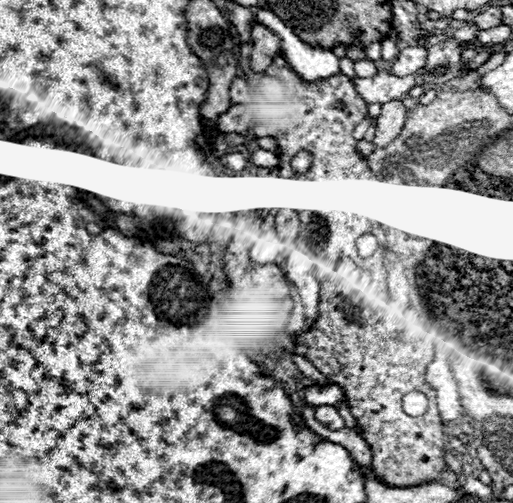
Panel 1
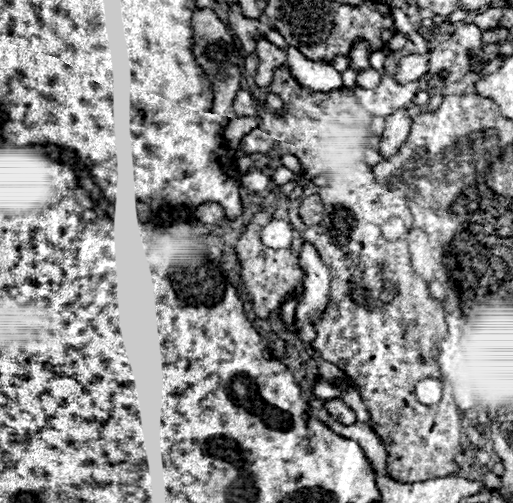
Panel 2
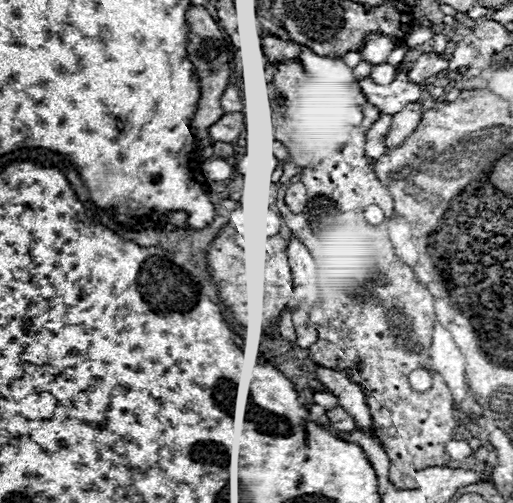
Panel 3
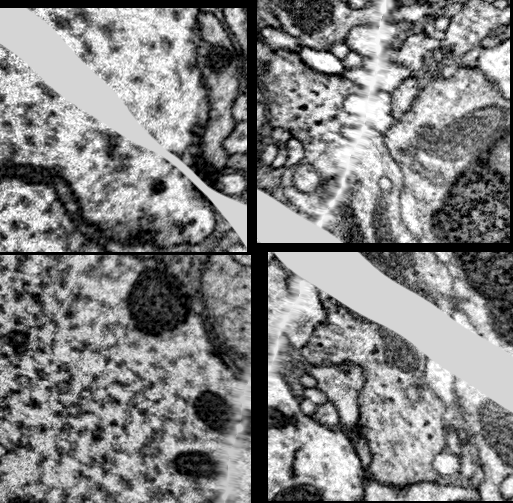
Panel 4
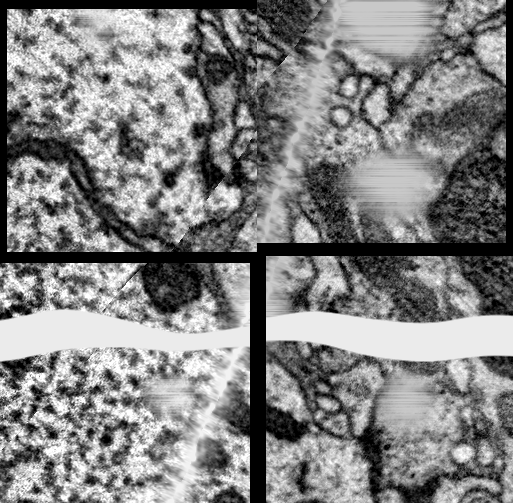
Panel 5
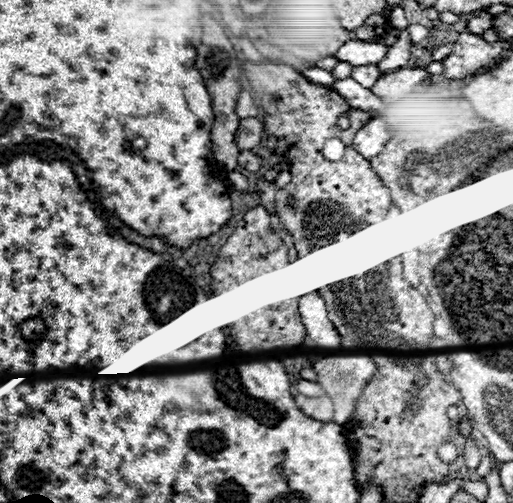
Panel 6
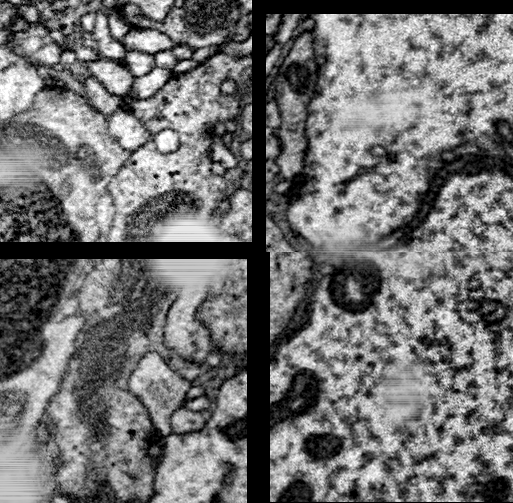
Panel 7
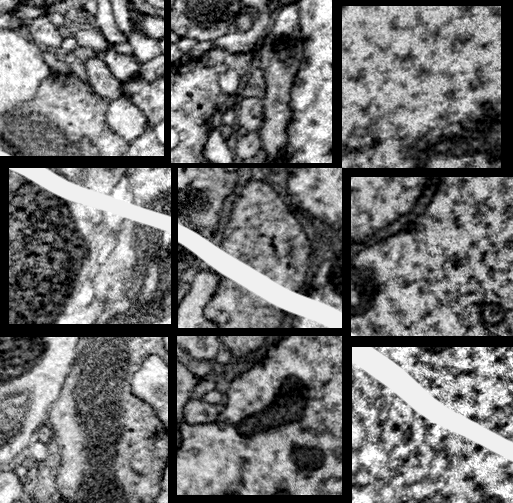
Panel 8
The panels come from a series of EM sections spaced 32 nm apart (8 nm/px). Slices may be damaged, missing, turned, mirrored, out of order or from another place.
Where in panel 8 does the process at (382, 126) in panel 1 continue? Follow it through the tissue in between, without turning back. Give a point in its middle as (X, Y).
(99, 78)

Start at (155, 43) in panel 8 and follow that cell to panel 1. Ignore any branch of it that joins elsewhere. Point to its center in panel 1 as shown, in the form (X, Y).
(366, 68)

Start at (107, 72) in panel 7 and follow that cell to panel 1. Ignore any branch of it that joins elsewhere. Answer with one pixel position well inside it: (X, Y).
(412, 59)

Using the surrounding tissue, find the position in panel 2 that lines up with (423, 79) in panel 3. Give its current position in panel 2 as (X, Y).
(408, 83)

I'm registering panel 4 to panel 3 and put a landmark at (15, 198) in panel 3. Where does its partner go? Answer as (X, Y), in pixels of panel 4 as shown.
(1, 215)

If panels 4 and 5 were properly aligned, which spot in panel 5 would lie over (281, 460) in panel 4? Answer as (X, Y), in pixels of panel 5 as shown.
(292, 472)

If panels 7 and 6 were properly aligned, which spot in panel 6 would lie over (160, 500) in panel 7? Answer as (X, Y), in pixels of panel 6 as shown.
(344, 489)

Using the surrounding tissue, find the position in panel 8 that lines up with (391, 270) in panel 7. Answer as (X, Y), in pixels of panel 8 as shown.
(390, 272)

